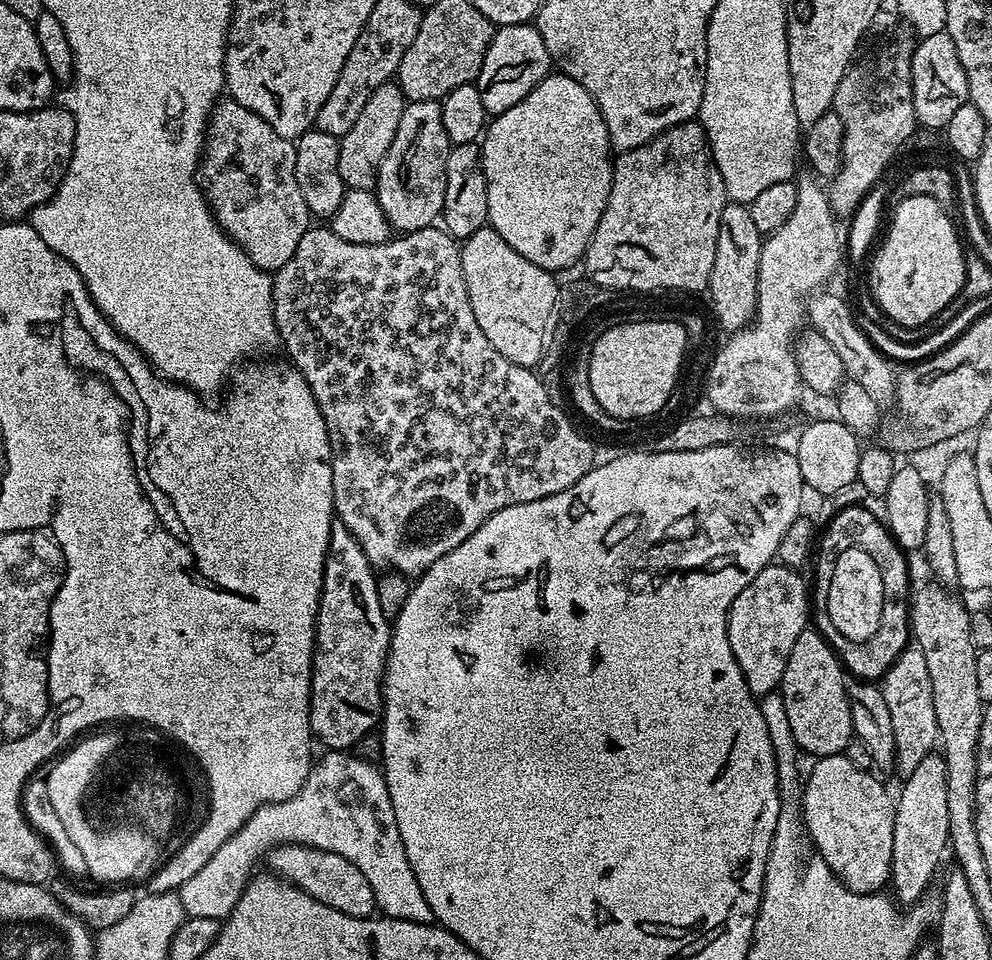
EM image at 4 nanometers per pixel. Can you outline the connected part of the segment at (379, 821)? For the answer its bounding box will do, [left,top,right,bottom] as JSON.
[178,750,433,923]

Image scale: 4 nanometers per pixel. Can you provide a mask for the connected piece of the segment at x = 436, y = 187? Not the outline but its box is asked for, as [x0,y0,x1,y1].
[374,100,454,234]

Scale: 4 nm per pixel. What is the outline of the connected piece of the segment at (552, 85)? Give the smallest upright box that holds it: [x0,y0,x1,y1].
[480,74,613,274]

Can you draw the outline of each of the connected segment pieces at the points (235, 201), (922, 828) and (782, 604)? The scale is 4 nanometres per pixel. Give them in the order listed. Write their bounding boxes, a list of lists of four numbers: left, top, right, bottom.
[[198,98,310,274],[890,754,950,906],[728,562,810,698]]

